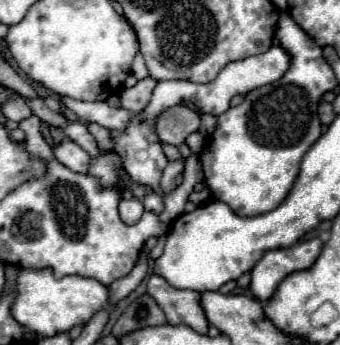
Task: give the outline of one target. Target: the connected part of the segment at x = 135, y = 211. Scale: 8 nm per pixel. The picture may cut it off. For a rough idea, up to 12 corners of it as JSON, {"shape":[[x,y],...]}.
{"shape":[[137,198],[119,202],[119,216],[135,224],[145,208]]}

